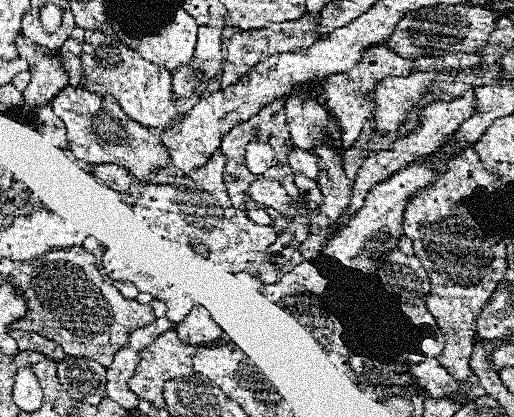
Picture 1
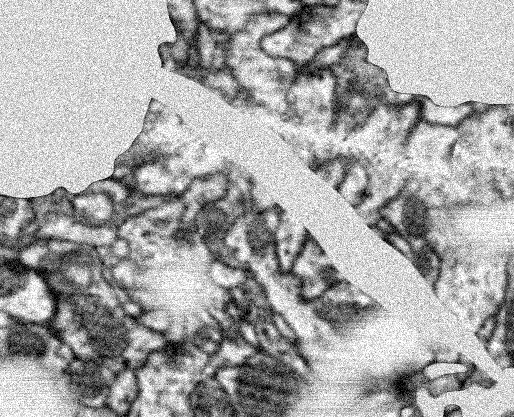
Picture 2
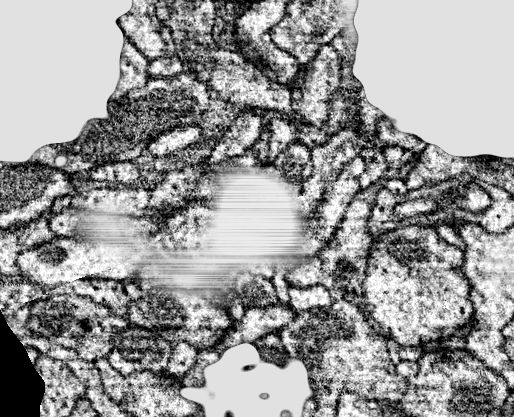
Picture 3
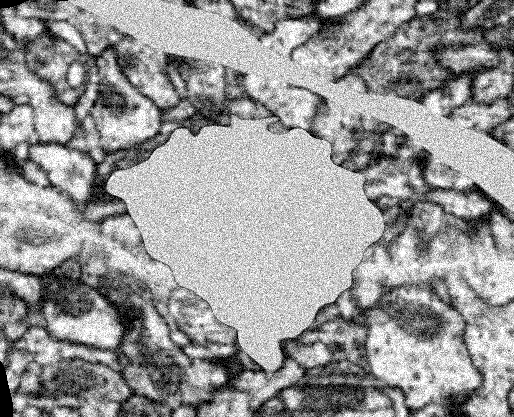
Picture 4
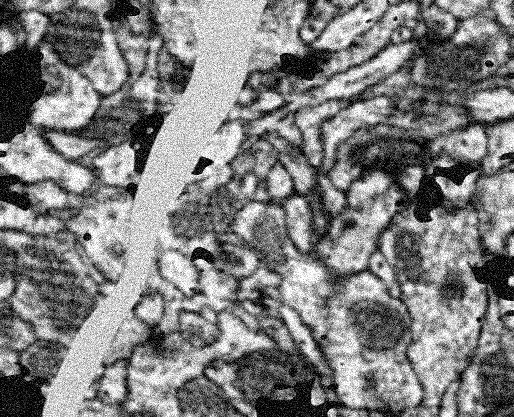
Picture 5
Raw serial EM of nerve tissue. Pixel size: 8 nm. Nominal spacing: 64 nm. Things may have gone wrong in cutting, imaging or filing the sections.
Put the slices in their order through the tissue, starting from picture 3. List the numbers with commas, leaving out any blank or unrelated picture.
3, 4, 2, 5, 1

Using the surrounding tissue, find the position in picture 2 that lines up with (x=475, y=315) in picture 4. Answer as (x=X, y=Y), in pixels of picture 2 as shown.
(x=449, y=254)

